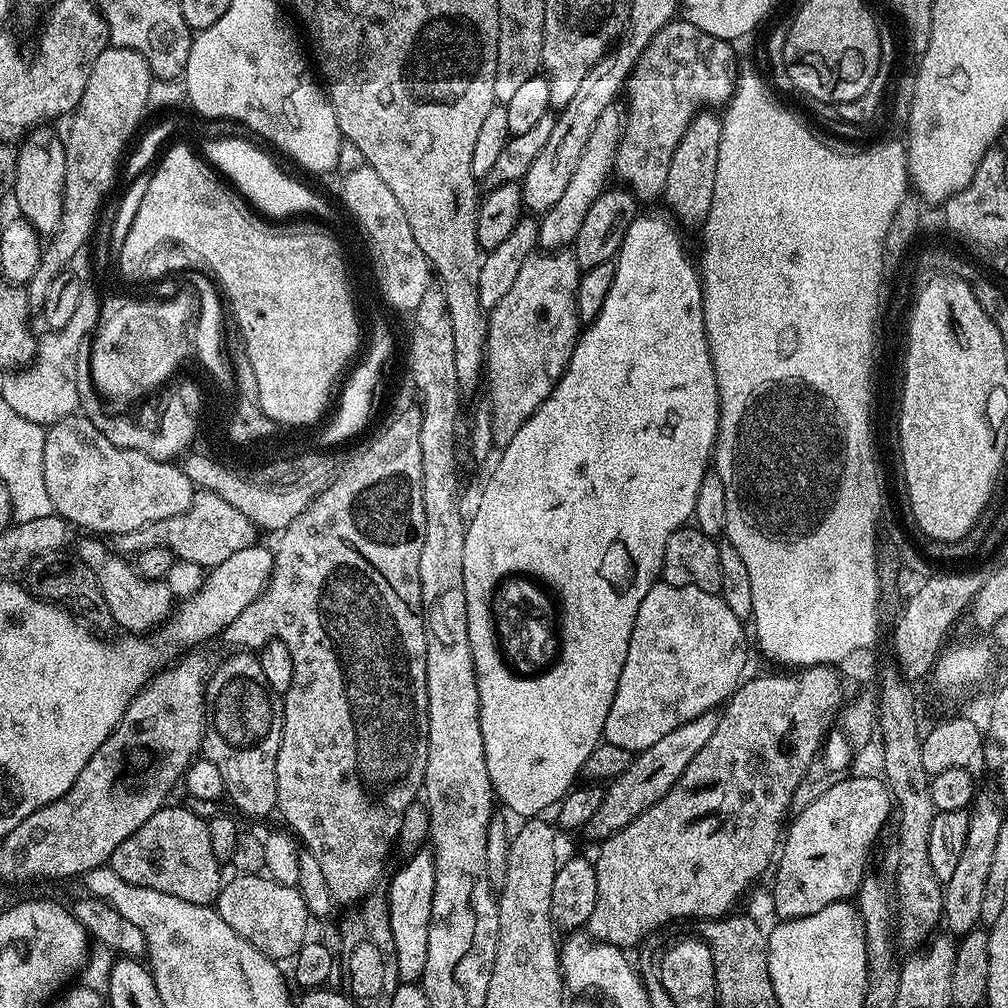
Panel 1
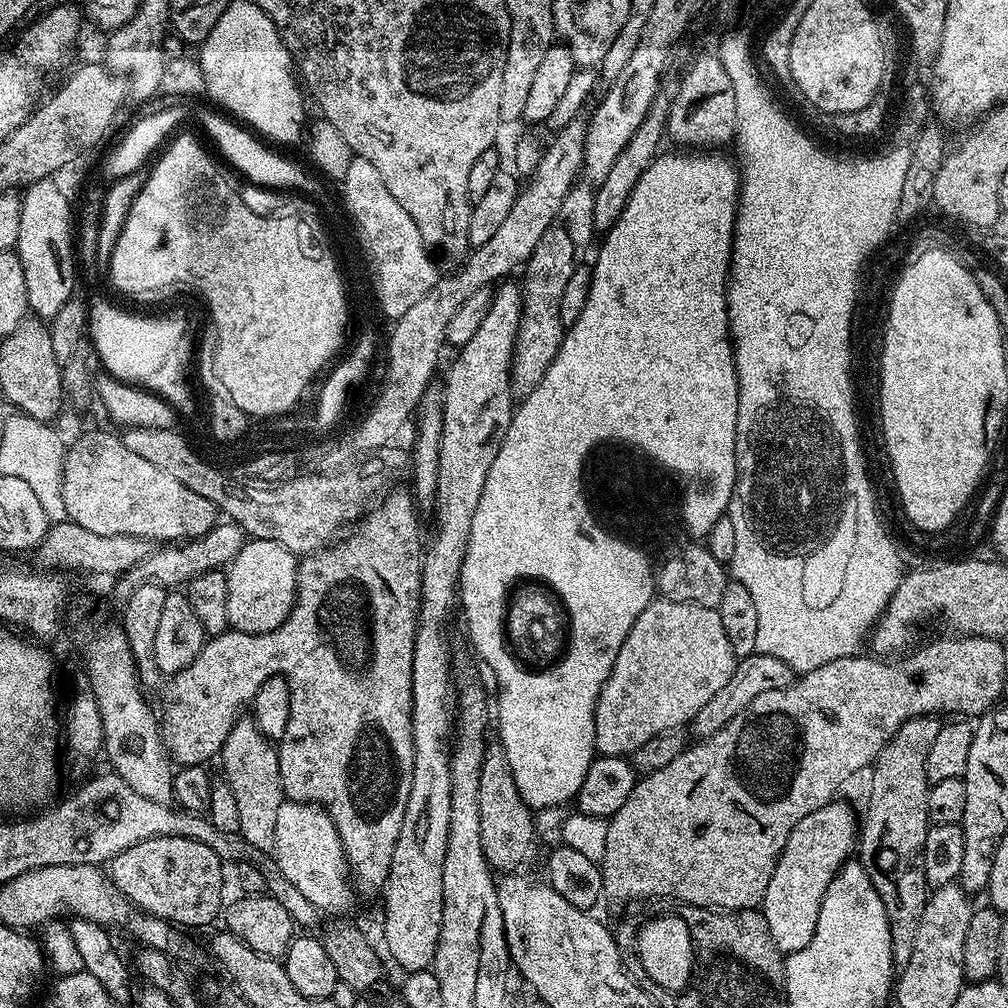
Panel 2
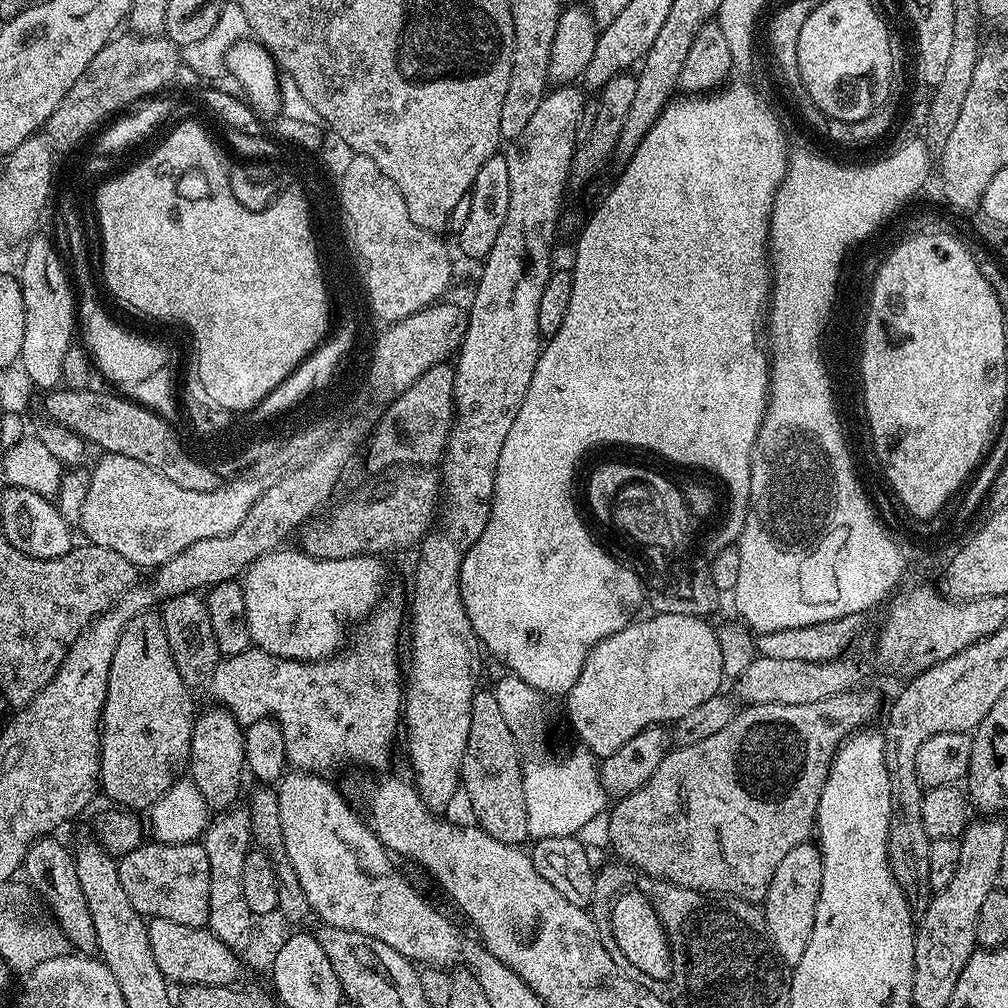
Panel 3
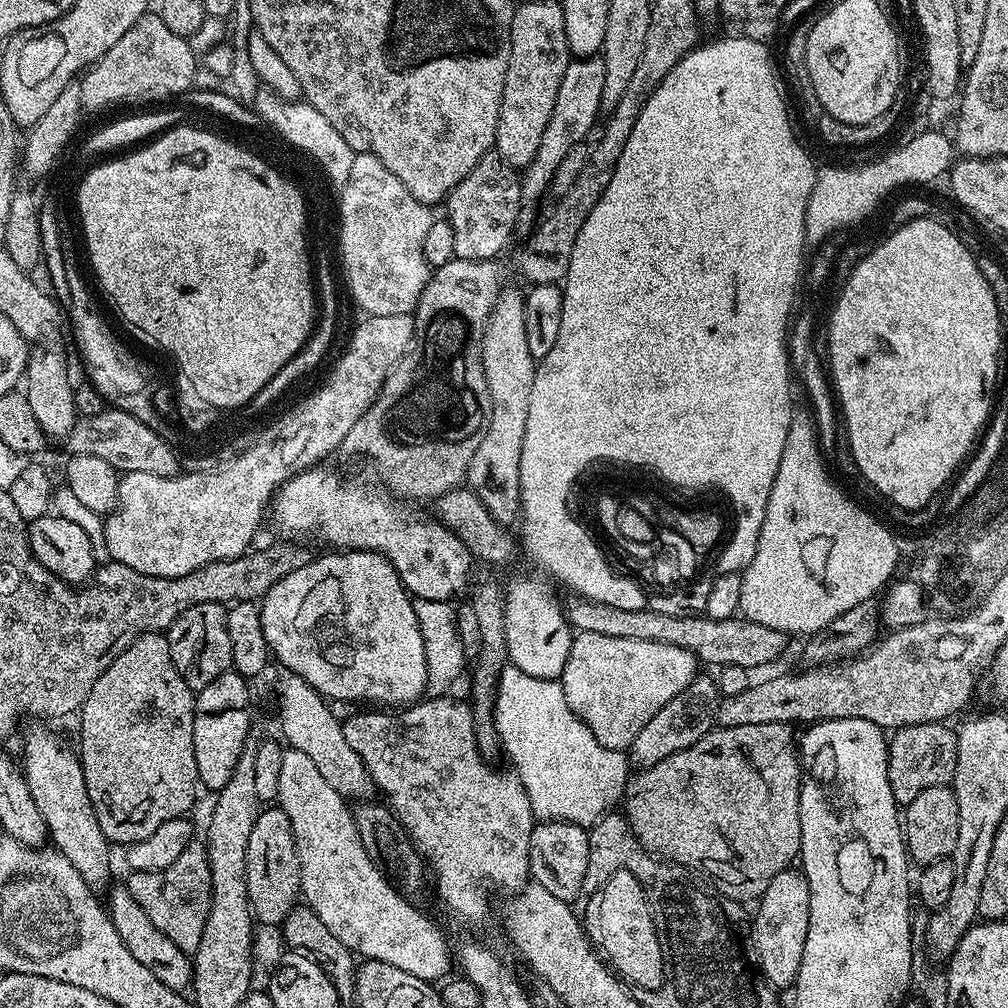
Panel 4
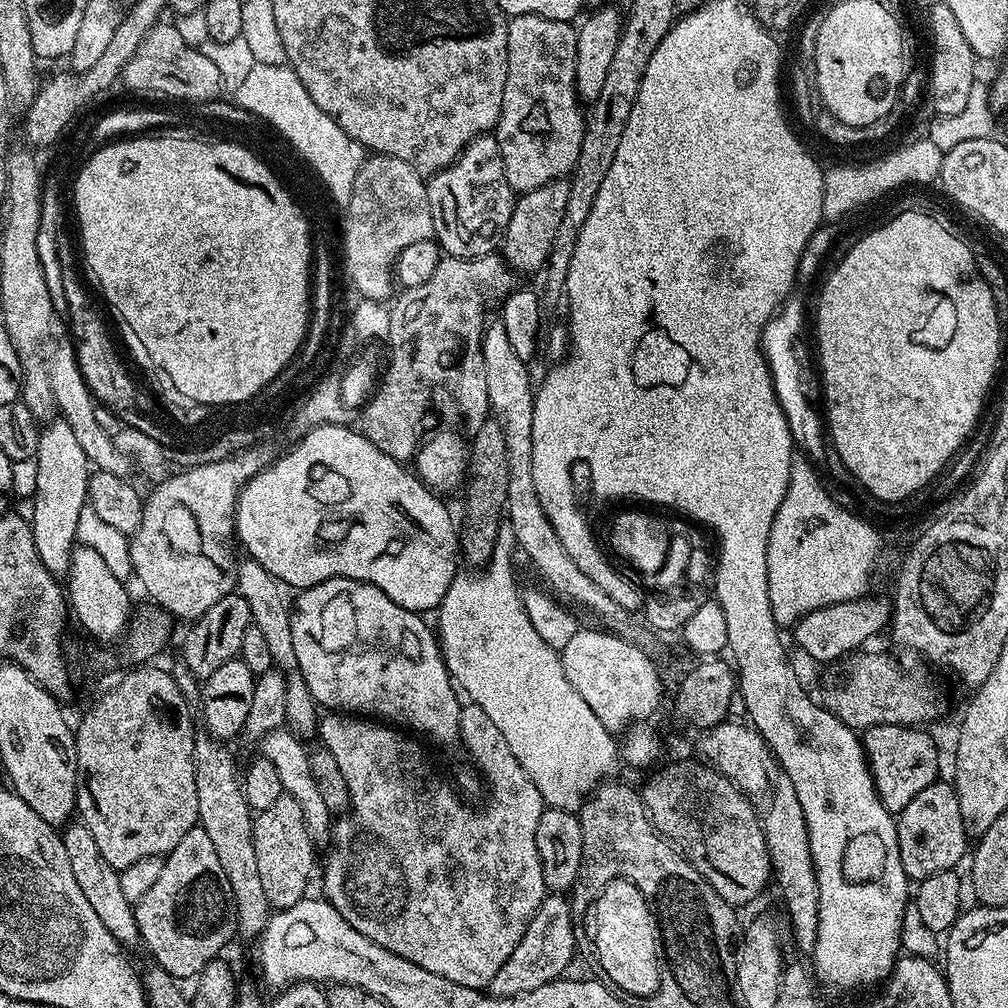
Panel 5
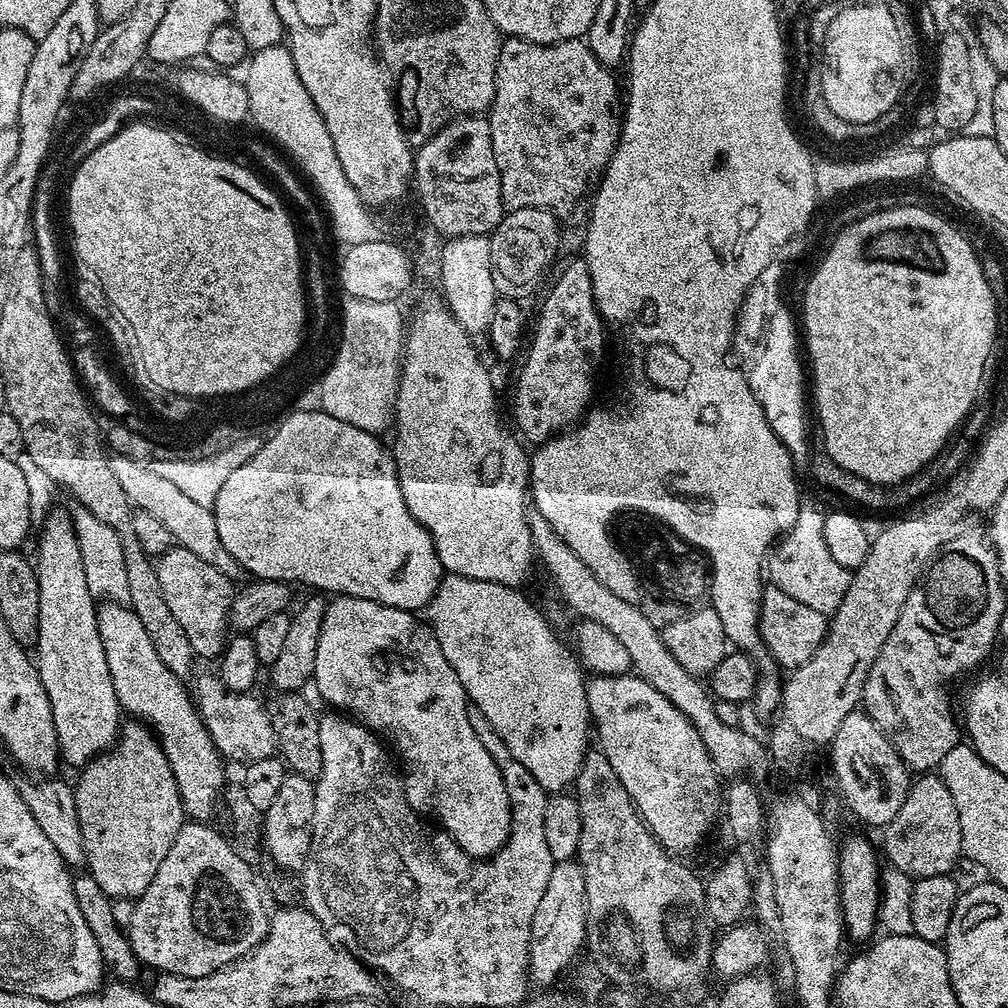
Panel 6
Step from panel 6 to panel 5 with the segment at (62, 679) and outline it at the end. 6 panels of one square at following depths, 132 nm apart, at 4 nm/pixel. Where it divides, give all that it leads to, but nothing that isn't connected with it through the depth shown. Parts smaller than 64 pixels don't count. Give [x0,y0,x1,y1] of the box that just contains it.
[30,418,90,574]

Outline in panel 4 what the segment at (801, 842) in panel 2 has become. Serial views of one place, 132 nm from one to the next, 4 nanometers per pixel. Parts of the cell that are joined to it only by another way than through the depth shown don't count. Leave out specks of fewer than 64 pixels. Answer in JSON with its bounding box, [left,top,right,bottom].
[752,866,810,989]

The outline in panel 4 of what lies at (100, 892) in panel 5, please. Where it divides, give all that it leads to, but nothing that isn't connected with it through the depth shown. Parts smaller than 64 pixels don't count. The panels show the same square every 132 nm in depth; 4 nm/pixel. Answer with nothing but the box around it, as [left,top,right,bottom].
[106,886,192,990]

